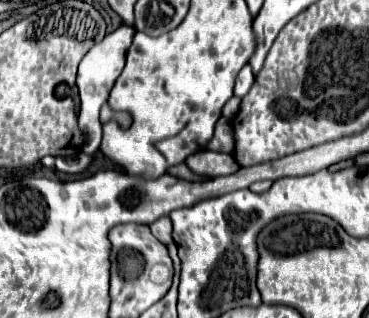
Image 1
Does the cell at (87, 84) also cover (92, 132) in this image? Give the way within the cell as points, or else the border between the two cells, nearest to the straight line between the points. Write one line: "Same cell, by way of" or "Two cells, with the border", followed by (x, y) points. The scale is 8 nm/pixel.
Same cell, by way of (89, 107)

